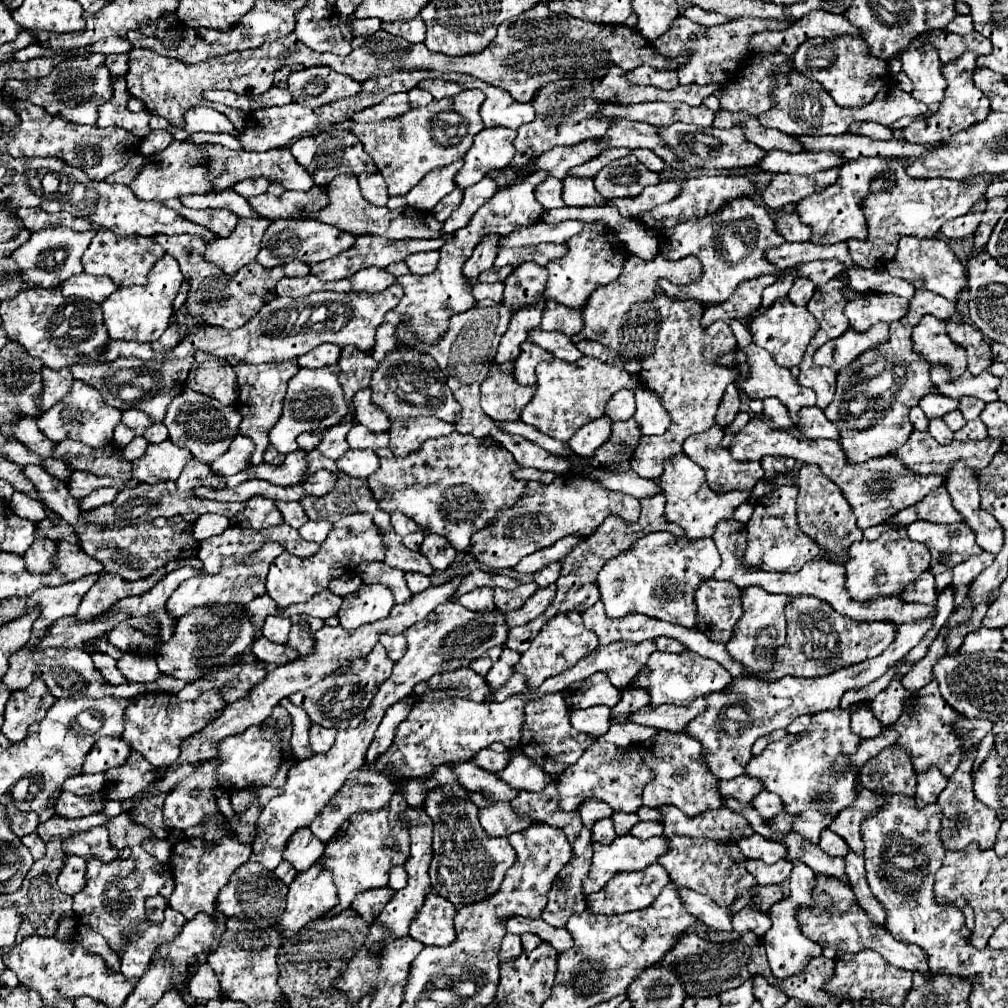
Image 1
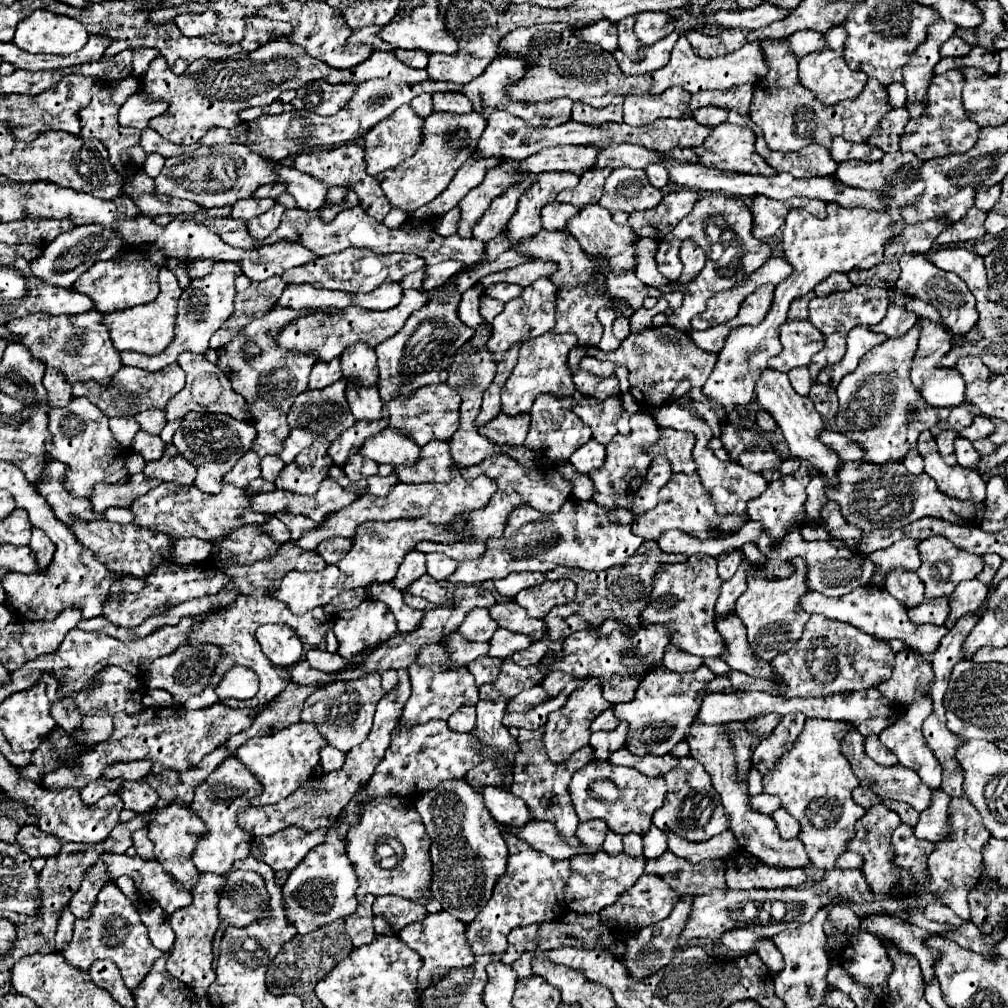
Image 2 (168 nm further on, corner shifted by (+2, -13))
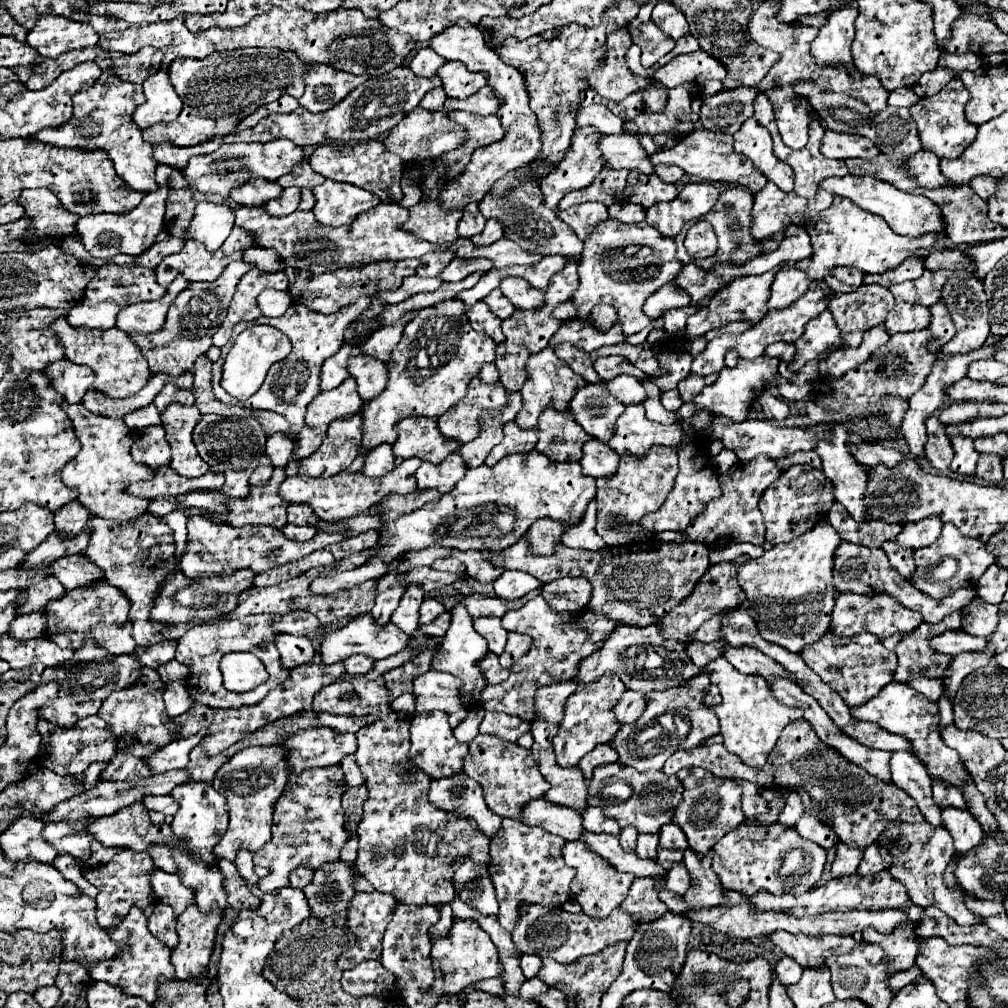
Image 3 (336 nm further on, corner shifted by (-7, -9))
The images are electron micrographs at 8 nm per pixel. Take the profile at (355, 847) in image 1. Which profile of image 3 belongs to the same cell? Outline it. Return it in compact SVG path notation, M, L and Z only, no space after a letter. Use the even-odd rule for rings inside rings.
M391 713L387 719L373 721L371 725L361 727L357 733L357 751L355 759L365 775L369 789L369 799L363 803L363 819L357 827L359 833L359 851L355 859L357 871L381 893L391 893L397 901L407 905L445 905L453 899L451 877L461 865L463 857L469 855L477 863L489 863L489 839L475 827L473 821L459 819L439 811L427 801L431 779L419 771L409 759L409 715ZM431 835L439 835L439 843L433 855L427 855L427 841Z

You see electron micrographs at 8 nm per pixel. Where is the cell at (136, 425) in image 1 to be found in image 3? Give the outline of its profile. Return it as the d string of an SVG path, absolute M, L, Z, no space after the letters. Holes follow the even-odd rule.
M165 385L161 395L157 395L157 399L153 401L157 411L163 413L165 407L169 407L169 403L185 403L185 405L193 405L193 393L191 391L185 391L181 387L175 387L175 385Z

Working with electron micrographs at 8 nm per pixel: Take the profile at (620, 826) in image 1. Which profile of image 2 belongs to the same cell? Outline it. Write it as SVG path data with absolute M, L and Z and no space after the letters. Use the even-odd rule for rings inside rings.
M636 833L624 835L624 853L626 855L630 855L630 857L642 857L642 851L644 851L642 835L636 835Z

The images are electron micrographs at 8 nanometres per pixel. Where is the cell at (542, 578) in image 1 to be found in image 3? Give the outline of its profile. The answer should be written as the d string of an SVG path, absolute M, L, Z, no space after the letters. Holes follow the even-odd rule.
M563 577L541 587L543 599L553 607L557 613L579 611L589 603L591 597L591 583L585 577Z

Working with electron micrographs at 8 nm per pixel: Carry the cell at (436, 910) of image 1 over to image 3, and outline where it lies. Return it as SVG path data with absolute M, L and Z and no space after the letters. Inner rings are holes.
M453 919L453 925L445 937L431 937L431 961L435 979L433 987L429 987L429 993L437 997L455 995L475 981L497 977L501 973L497 947L489 939L489 935L481 931L481 925L475 919Z

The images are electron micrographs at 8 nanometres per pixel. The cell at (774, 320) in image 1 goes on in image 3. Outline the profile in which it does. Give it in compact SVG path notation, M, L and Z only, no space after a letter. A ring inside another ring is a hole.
M825 309L819 317L805 325L805 333L795 341L795 359L787 365L789 371L799 371L801 365L813 359L825 359L841 347L839 329Z

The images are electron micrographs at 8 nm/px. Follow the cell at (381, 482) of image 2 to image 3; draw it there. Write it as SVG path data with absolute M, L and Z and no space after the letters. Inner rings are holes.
M359 455L347 469L343 469L341 473L337 473L333 479L327 479L327 481L313 479L313 477L299 477L299 475L287 477L279 487L279 495L289 503L309 505L315 511L315 515L323 521L339 521L339 519L347 519L347 517L353 517L353 515L359 515L359 513L367 511L371 505L379 503L389 493L403 493L403 495L413 493L417 489L415 471L421 463L423 463L421 459L407 459L383 477L367 477L367 475L351 477L351 473L361 471L363 459Z

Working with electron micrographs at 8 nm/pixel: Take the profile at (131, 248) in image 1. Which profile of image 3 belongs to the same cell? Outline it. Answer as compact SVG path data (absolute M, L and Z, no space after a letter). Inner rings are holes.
M105 263L95 269L93 279L85 289L83 305L77 305L75 311L69 311L67 319L73 327L87 327L87 329L109 329L115 327L115 317L121 309L141 303L141 301L157 301L165 295L165 289L157 283L155 269L139 267L139 265L115 265Z

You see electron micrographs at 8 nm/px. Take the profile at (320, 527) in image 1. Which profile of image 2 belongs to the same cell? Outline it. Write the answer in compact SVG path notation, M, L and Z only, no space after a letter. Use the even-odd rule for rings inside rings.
M328 539L320 545L318 553L322 555L322 559L332 565L332 563L338 563L352 547L352 539Z

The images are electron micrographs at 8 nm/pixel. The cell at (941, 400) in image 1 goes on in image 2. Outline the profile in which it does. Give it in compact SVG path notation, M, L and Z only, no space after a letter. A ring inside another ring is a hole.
M958 405L950 411L950 417L942 423L942 429L954 429L960 433L968 425L972 425L974 415L980 415L980 411L972 411L972 405Z

